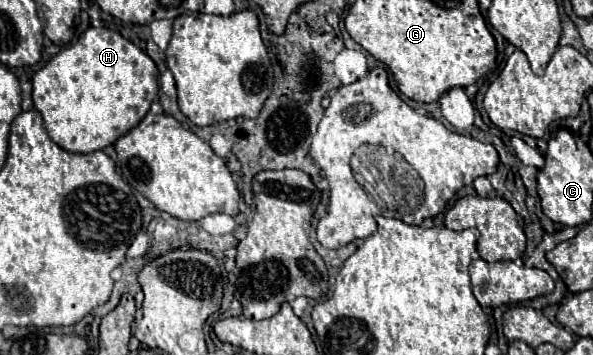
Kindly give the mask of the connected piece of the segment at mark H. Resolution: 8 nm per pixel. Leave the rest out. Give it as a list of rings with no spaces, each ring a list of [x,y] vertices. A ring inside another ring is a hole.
[[[89,27],[77,43],[63,48],[33,75],[33,103],[59,147],[71,153],[93,153],[139,125],[159,95],[157,77],[153,59],[129,39],[105,27]]]

